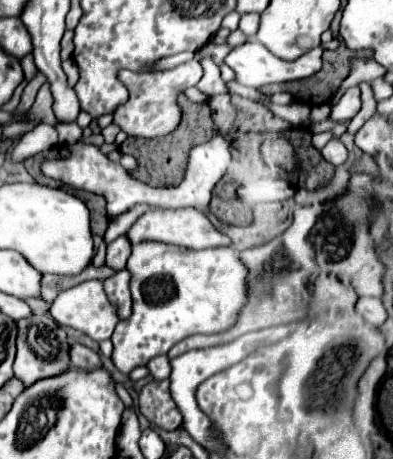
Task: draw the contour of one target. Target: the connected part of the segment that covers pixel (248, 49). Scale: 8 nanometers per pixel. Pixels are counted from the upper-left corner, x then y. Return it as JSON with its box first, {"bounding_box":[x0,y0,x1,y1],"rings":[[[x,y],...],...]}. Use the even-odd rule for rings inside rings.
{"bounding_box":[224,40,322,88],"rings":[[[250,40],[242,46],[236,46],[226,58],[224,62],[236,72],[236,82],[244,84],[244,86],[252,86],[252,88],[260,88],[266,84],[278,84],[278,82],[290,82],[290,80],[302,80],[308,78],[321,70],[322,68],[322,49],[320,46],[314,48],[312,52],[306,52],[304,56],[292,62],[286,62],[274,54],[270,54],[270,50],[266,50],[266,46],[262,46],[258,40]]]}

